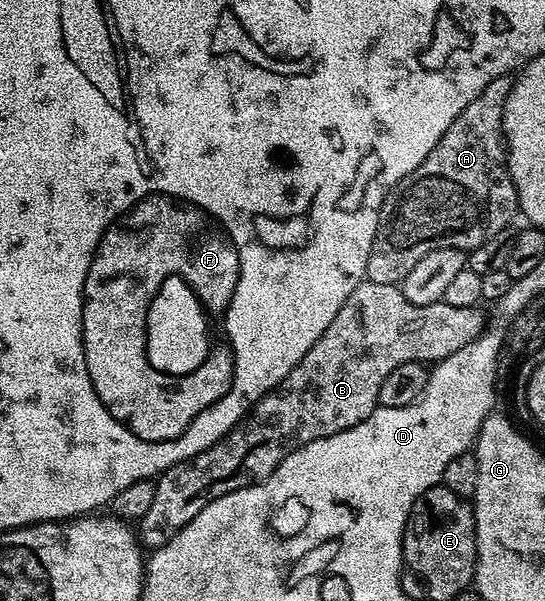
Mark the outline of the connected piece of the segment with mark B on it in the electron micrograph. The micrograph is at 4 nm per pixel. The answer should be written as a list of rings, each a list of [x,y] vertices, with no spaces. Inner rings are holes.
[[[370,281],[359,283],[357,289],[353,289],[353,293],[349,293],[349,301],[345,301],[345,305],[341,305],[341,313],[337,313],[337,317],[333,317],[329,329],[325,329],[325,333],[321,333],[321,337],[315,342],[313,349],[309,349],[309,353],[305,353],[305,357],[301,357],[301,361],[297,361],[297,365],[293,370],[268,395],[261,397],[255,402],[255,406],[251,408],[249,414],[224,439],[217,441],[209,449],[197,453],[193,458],[187,459],[184,463],[173,465],[154,480],[155,492],[153,493],[153,505],[149,505],[149,513],[145,513],[145,517],[138,520],[137,523],[137,535],[141,540],[142,546],[147,549],[158,549],[165,546],[168,539],[176,531],[180,531],[186,523],[193,521],[193,517],[197,517],[197,513],[201,513],[201,509],[205,509],[205,505],[209,505],[209,501],[213,501],[217,497],[225,497],[225,493],[233,493],[237,489],[247,487],[251,483],[262,481],[265,477],[269,477],[273,473],[273,469],[277,469],[277,465],[281,465],[281,461],[285,457],[289,457],[289,453],[293,453],[301,445],[309,445],[309,441],[324,439],[333,433],[341,433],[345,429],[349,429],[353,425],[365,421],[374,413],[376,407],[379,406],[381,385],[390,371],[397,369],[397,365],[405,365],[405,361],[431,365],[438,360],[449,357],[453,353],[457,353],[457,349],[465,349],[465,345],[469,345],[485,330],[485,322],[483,323],[481,312],[482,310],[479,307],[458,307],[457,305],[449,305],[444,302],[437,302],[433,305],[413,305],[413,301],[405,301],[405,293],[402,286],[381,285],[380,283]]]

